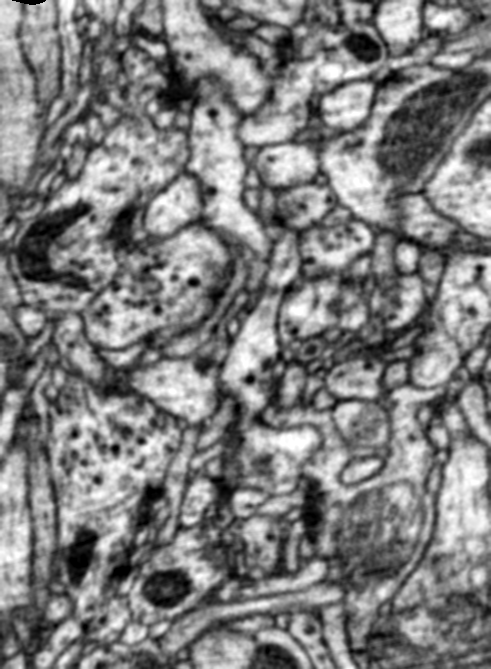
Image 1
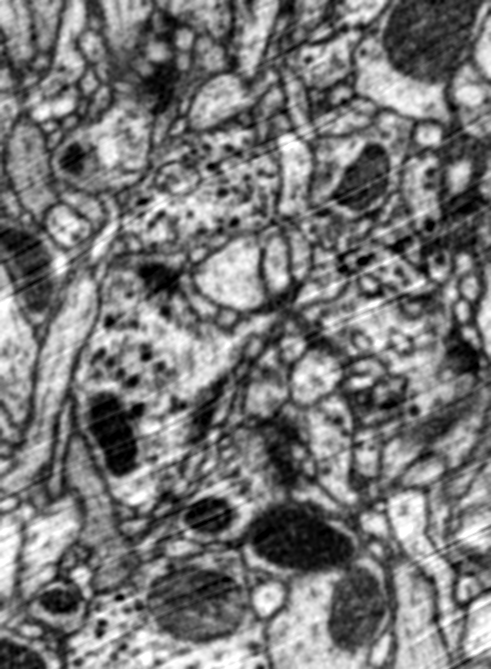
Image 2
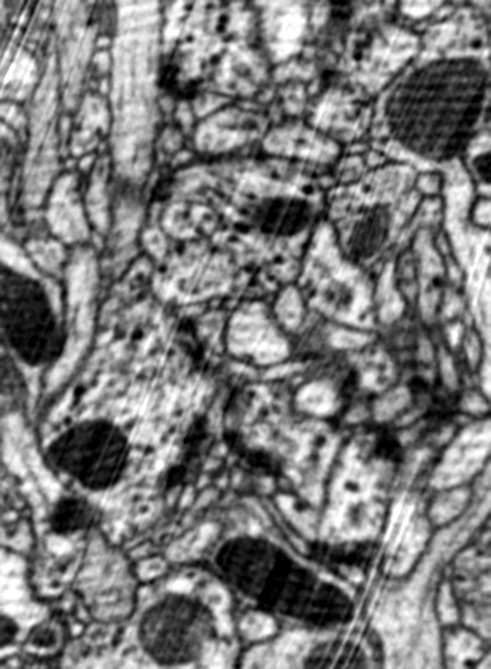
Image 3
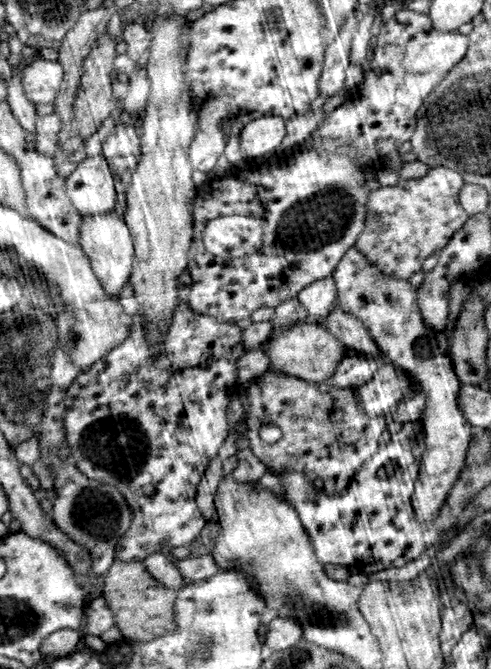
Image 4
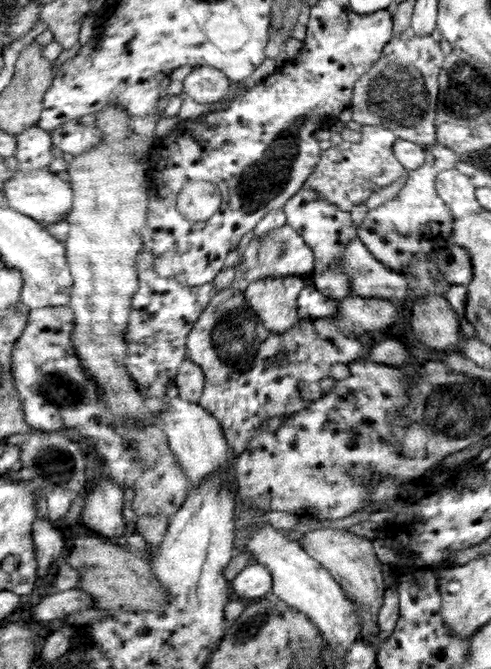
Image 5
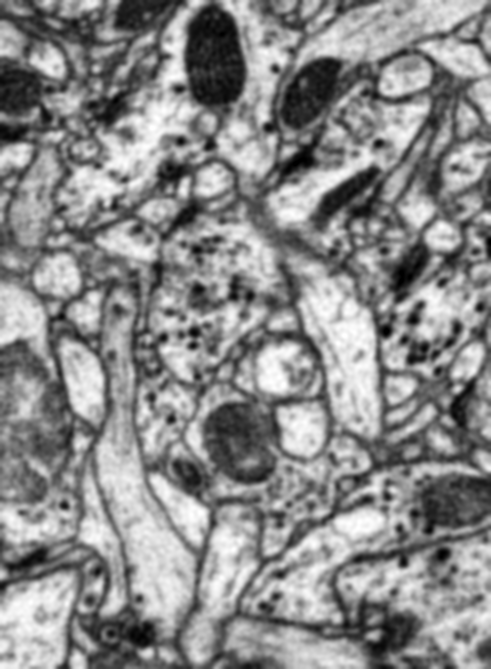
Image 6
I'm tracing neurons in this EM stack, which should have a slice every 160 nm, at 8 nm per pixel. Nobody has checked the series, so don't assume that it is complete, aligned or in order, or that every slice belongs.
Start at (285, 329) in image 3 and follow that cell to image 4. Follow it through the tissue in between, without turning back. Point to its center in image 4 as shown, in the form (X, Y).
(320, 298)

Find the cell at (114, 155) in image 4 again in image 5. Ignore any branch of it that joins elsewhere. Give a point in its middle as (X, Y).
(69, 138)

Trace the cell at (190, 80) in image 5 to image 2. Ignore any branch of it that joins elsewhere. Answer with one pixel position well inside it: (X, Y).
(221, 98)

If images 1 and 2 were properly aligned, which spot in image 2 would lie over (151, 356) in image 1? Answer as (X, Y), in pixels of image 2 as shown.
(183, 249)

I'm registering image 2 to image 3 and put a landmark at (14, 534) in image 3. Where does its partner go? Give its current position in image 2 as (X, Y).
(24, 494)

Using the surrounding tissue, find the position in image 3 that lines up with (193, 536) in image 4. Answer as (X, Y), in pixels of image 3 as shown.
(169, 521)

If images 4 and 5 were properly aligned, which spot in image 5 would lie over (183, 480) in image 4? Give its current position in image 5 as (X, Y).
(133, 434)

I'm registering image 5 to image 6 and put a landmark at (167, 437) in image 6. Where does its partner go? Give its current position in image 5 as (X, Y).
(165, 339)

